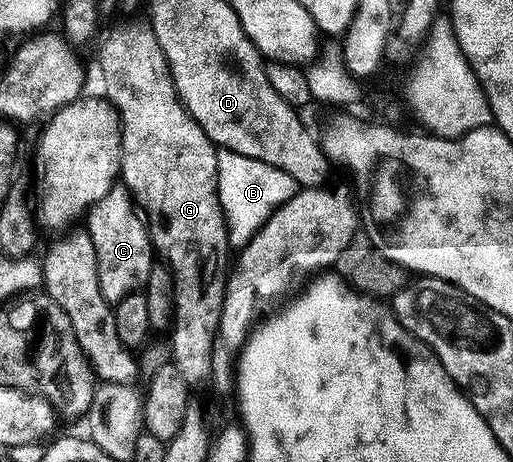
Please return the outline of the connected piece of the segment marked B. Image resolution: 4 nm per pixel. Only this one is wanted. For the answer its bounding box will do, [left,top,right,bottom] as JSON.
[216,149,298,249]

